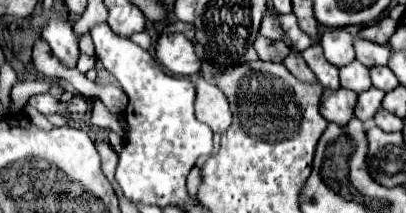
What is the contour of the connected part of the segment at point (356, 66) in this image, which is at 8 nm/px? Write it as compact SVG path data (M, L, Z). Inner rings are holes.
M352 61L340 69L340 85L346 89L352 89L356 93L362 93L372 87L368 67L360 61Z

